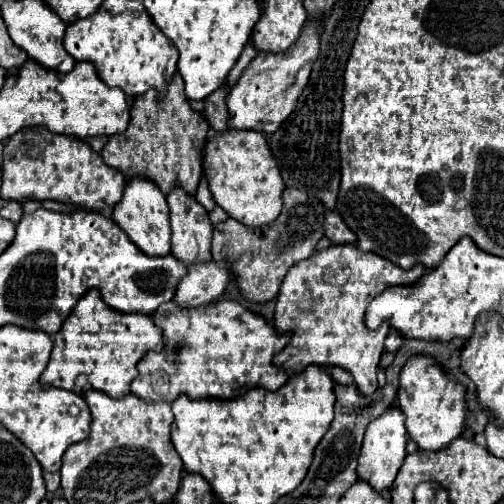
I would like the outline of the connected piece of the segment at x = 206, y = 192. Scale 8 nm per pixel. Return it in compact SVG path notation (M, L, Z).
M202 176L200 184L198 184L196 200L198 200L198 202L200 202L208 212L216 206L216 202L214 202L214 198L212 198L212 194L210 194L210 188L208 188L208 180L206 180L206 176Z

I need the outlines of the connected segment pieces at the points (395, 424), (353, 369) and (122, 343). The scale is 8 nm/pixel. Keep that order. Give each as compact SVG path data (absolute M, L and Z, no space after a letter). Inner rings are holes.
M396 408L386 410L380 418L376 418L376 422L372 422L372 426L368 426L364 434L364 442L356 466L358 480L368 482L376 492L384 492L386 488L390 488L406 458L406 442L408 442L408 434L404 426L404 414L400 414L400 410Z
M332 244L326 250L314 252L312 258L306 258L306 260L294 264L288 270L288 274L280 286L280 294L276 300L276 312L274 312L274 328L280 334L290 332L292 336L290 336L288 344L284 346L284 350L272 358L272 364L282 366L288 374L300 374L306 366L312 366L312 364L340 366L354 376L354 382L364 396L374 394L378 388L376 372L378 372L380 356L384 352L384 340L388 336L388 326L368 330L364 326L364 312L366 312L368 304L386 288L410 286L422 274L424 274L422 264L416 264L412 270L402 270L402 268L394 266L392 262L386 262L386 258L380 258L372 252L360 252L354 244L340 244L340 246Z
M90 290L88 294L84 294L84 298L78 300L72 314L64 320L60 334L54 336L52 356L50 356L50 362L44 370L44 374L40 376L40 384L64 388L64 390L76 392L80 396L86 390L100 390L100 392L108 394L110 398L122 398L130 392L130 382L136 376L136 364L140 362L140 358L146 352L160 352L162 348L164 348L162 330L152 322L152 318L148 318L144 314L116 314L114 310L108 310L108 306L104 306L104 302L100 302L100 294L96 294L96 290ZM80 376L84 376L84 380L86 380L86 384L82 388L78 384Z

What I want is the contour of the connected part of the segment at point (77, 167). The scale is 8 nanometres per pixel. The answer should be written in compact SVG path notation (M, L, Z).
M24 128L4 144L2 156L2 200L56 200L64 204L102 210L120 202L124 192L124 176L100 162L100 156L88 142L60 136L44 130L44 148L38 136L44 128Z

